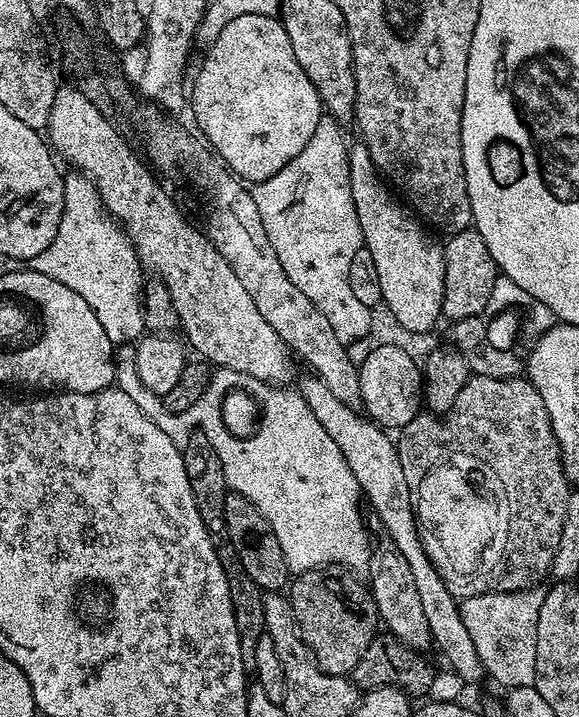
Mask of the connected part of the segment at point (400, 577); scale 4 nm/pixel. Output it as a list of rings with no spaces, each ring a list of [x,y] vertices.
[[[387,534],[381,535],[381,540],[377,544],[375,541],[372,556],[368,560],[366,576],[370,581],[372,601],[376,604],[379,623],[383,627],[385,624],[388,627],[385,629],[398,637],[408,648],[427,649],[426,646],[429,647],[433,643],[432,636],[426,622],[425,611],[422,610],[421,597],[418,595],[417,587],[414,586],[410,565]]]

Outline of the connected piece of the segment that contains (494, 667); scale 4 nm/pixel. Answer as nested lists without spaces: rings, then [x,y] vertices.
[[[540,590],[487,592],[459,601],[462,622],[470,632],[482,666],[491,679],[501,684],[501,689],[535,685],[538,612],[543,601],[544,592]]]

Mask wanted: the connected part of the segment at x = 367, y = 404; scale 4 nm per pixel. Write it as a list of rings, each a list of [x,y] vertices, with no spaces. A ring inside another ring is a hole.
[[[380,344],[359,361],[360,403],[363,411],[385,430],[399,430],[415,416],[421,415],[424,377],[421,365],[404,348],[396,344]]]

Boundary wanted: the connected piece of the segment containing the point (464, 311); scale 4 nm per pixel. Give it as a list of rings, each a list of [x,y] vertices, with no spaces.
[[[475,227],[462,230],[458,234],[447,237],[443,250],[443,319],[445,321],[448,319],[448,322],[455,322],[471,316],[480,316],[487,309],[490,302],[490,290],[494,290],[494,282],[498,275],[494,258],[490,258],[490,250],[486,250],[486,242],[482,242],[482,234],[478,234]]]

